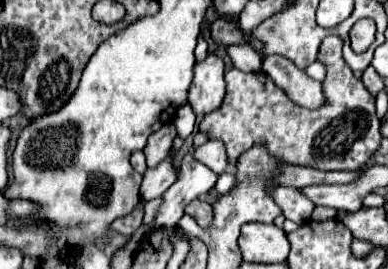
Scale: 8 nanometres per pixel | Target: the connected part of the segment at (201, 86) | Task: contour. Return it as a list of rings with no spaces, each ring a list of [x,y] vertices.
[[[207,55],[205,61],[195,65],[195,79],[189,89],[189,103],[195,115],[207,115],[219,109],[225,95],[223,67],[223,59],[217,55]]]

